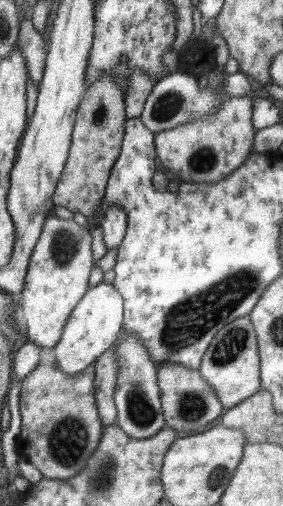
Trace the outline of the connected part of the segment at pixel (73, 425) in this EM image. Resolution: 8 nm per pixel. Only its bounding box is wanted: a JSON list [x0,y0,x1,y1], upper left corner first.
[18,362,103,480]

